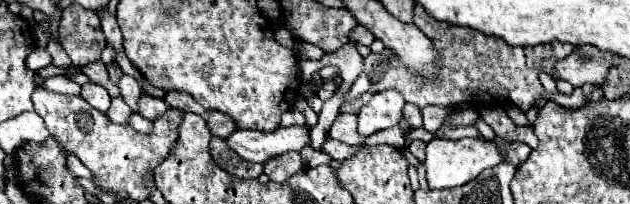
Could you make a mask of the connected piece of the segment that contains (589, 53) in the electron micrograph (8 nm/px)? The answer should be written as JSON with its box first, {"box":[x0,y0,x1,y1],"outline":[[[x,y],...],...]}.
{"box":[554,44,612,86],"outline":[[[584,44],[554,64],[554,76],[570,82],[572,86],[582,86],[586,82],[598,86],[604,82],[604,76],[612,66],[612,58],[612,54]]]}

